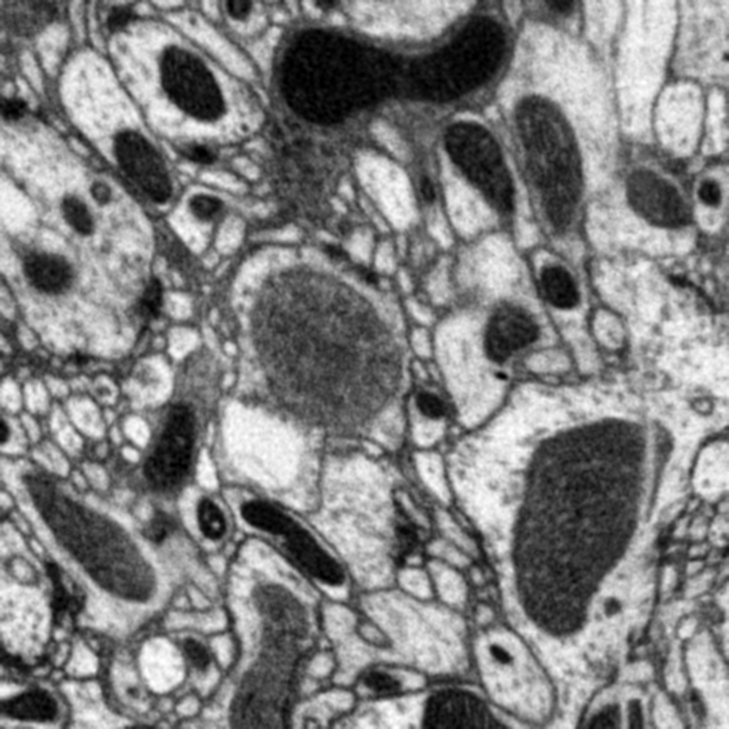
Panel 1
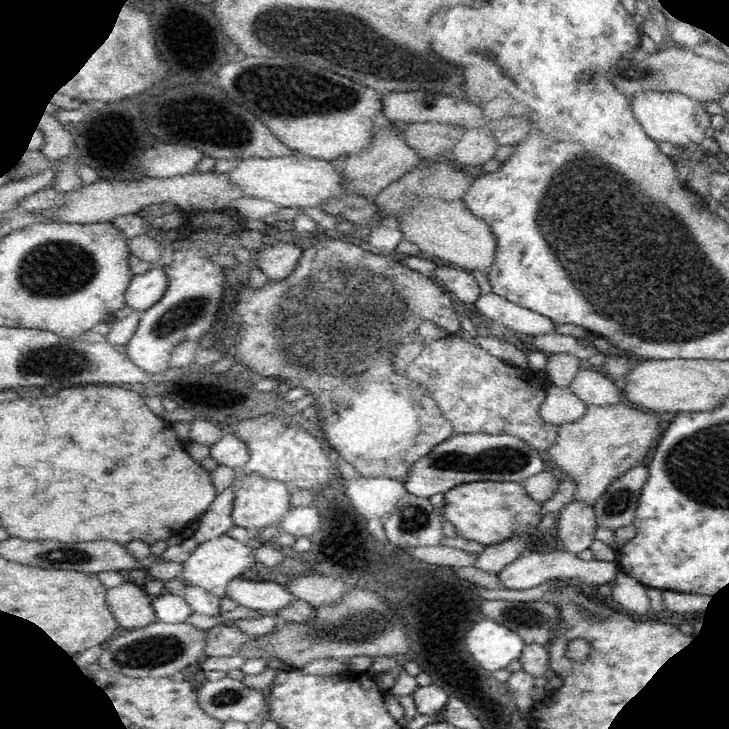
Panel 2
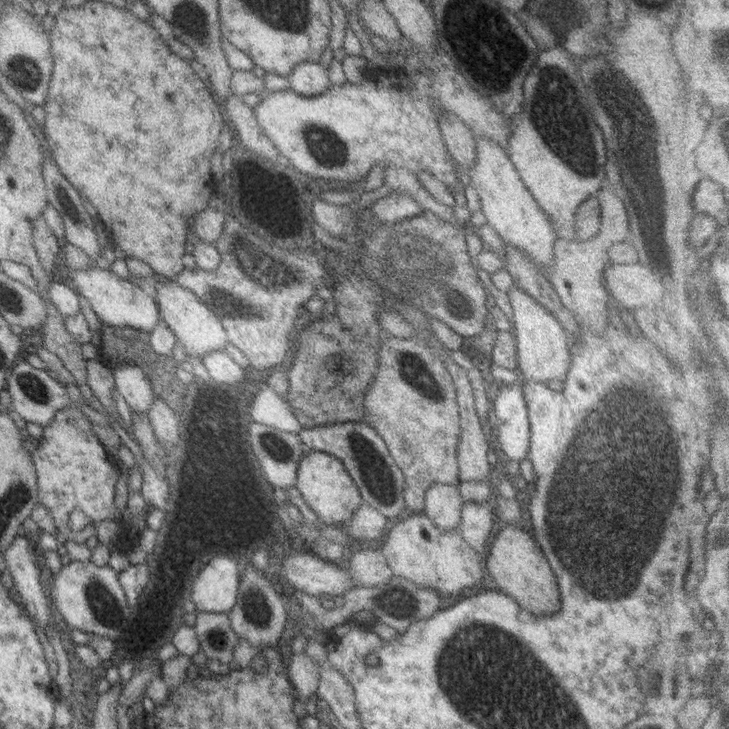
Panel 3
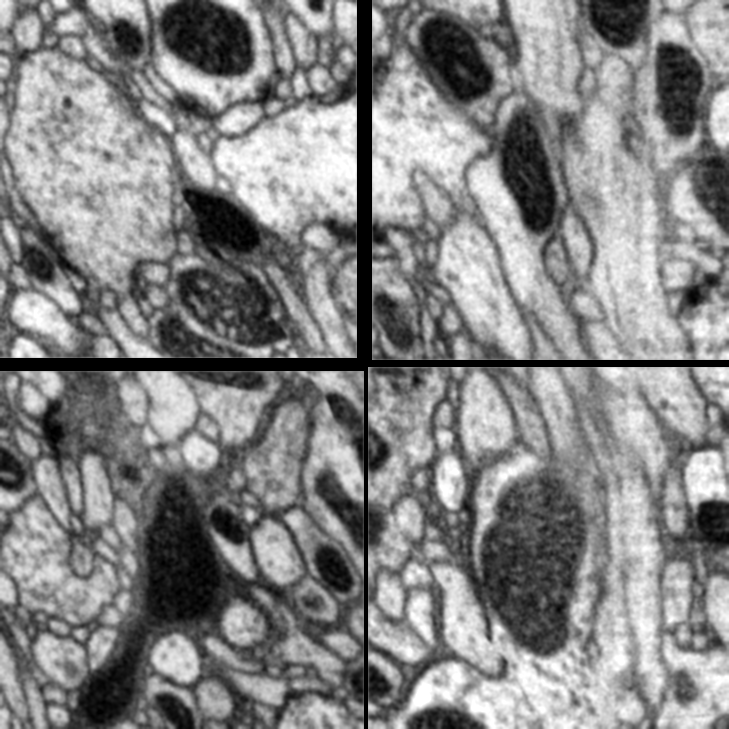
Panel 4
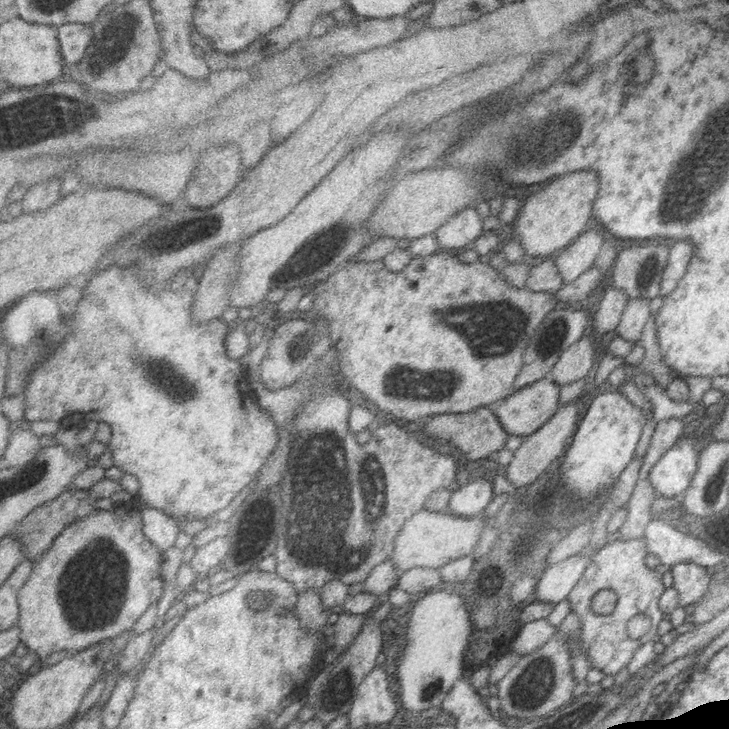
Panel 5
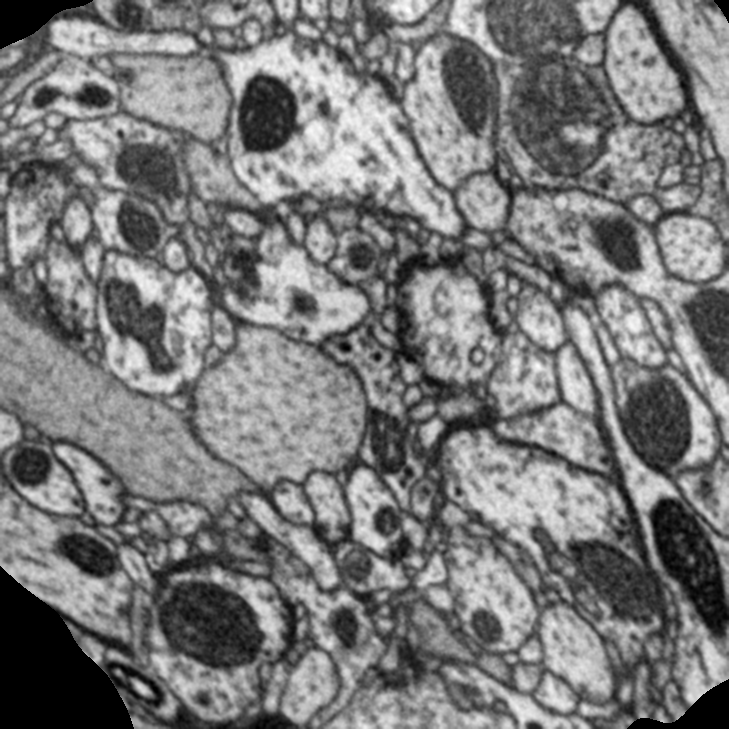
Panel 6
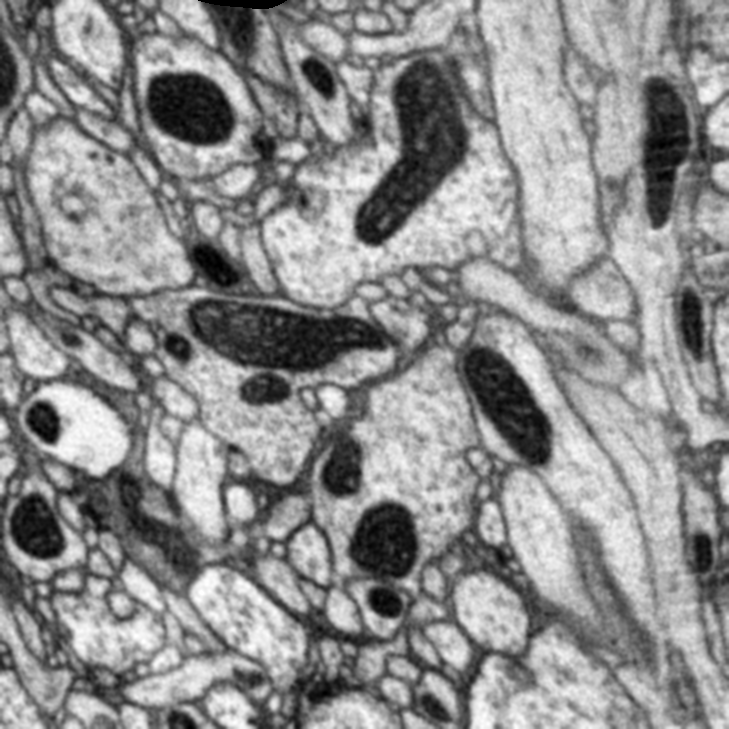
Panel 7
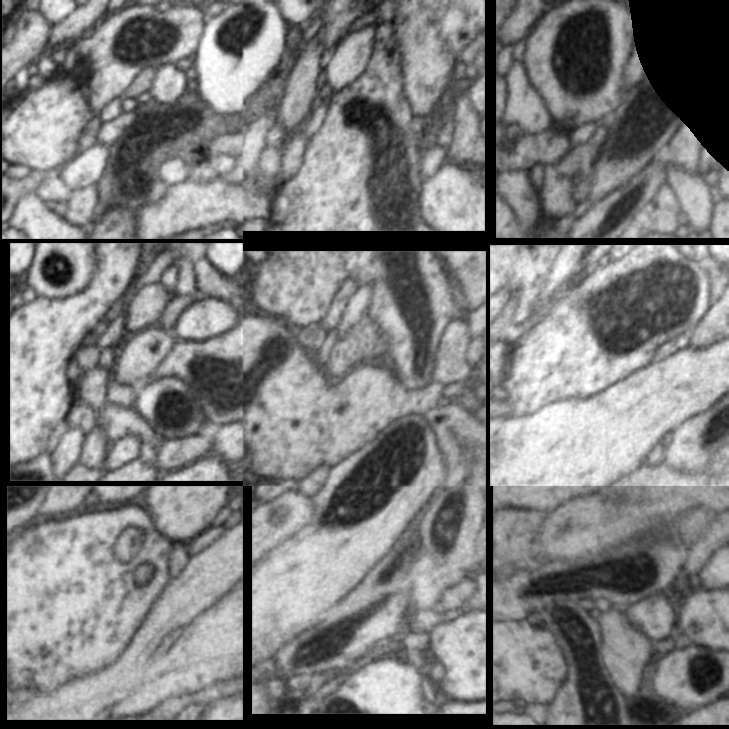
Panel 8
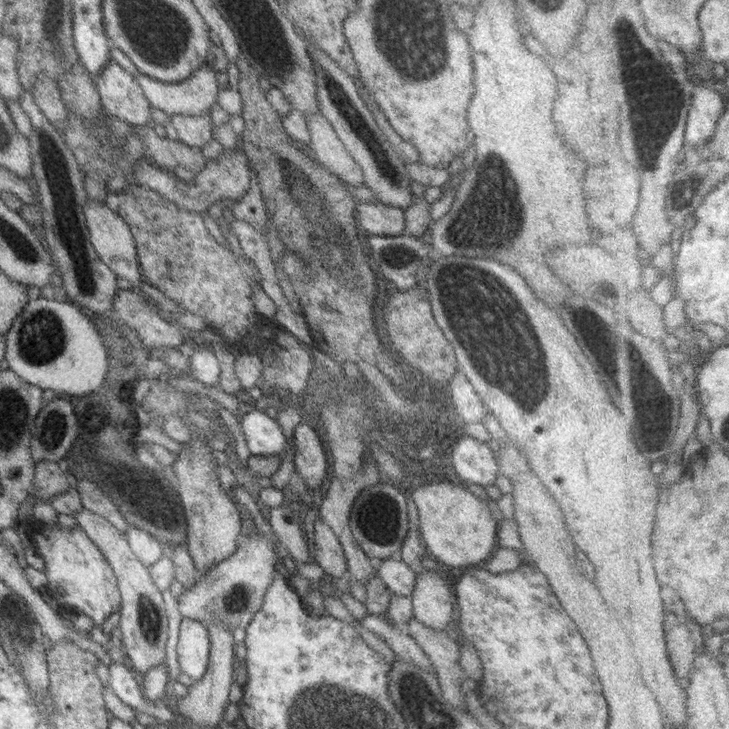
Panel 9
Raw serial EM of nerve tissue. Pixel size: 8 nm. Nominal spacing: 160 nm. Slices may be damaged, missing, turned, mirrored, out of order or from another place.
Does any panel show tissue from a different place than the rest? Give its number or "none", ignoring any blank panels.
6

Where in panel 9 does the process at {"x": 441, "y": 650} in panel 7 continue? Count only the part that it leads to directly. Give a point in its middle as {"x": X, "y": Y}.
{"x": 432, "y": 603}

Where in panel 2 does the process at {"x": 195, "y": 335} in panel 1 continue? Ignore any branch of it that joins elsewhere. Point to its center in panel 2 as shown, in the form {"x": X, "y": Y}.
{"x": 231, "y": 450}

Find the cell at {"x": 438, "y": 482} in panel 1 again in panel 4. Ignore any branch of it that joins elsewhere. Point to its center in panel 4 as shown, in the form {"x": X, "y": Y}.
{"x": 449, "y": 486}

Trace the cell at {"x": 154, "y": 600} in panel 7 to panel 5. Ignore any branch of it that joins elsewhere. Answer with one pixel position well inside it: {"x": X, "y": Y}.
{"x": 558, "y": 581}

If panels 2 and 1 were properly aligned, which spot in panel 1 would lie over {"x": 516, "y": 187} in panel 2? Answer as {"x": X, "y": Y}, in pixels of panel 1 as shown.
{"x": 558, "y": 413}

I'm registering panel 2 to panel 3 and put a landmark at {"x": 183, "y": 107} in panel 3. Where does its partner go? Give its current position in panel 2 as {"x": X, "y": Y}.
{"x": 90, "y": 413}

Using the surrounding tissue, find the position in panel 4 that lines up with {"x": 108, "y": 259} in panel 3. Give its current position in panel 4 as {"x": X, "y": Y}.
{"x": 66, "y": 300}

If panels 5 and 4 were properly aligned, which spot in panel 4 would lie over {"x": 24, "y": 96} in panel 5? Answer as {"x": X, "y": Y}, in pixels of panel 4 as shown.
{"x": 704, "y": 102}

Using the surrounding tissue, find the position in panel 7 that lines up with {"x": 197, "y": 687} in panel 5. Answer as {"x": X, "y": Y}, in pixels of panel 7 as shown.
{"x": 80, "y": 190}

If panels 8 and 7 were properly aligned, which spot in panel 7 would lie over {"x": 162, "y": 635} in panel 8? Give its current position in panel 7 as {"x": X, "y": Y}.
{"x": 620, "y": 671}

